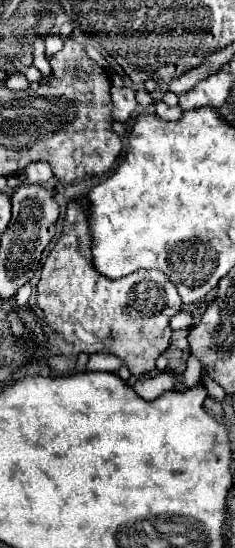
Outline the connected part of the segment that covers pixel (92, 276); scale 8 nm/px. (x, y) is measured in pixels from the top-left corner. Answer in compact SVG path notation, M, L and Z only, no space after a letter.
M74 200L68 206L64 218L64 234L56 240L54 248L50 250L40 282L36 286L36 300L32 306L42 310L42 318L36 318L44 336L46 337L47 354L45 361L58 375L67 375L73 370L78 354L94 354L106 352L118 356L130 374L142 376L156 368L156 358L168 350L170 346L170 318L180 312L180 296L174 284L162 274L160 270L138 270L130 274L130 280L110 280L98 274L92 266L92 252L90 252L90 238L88 238L88 222L86 222L86 208L82 200Z

